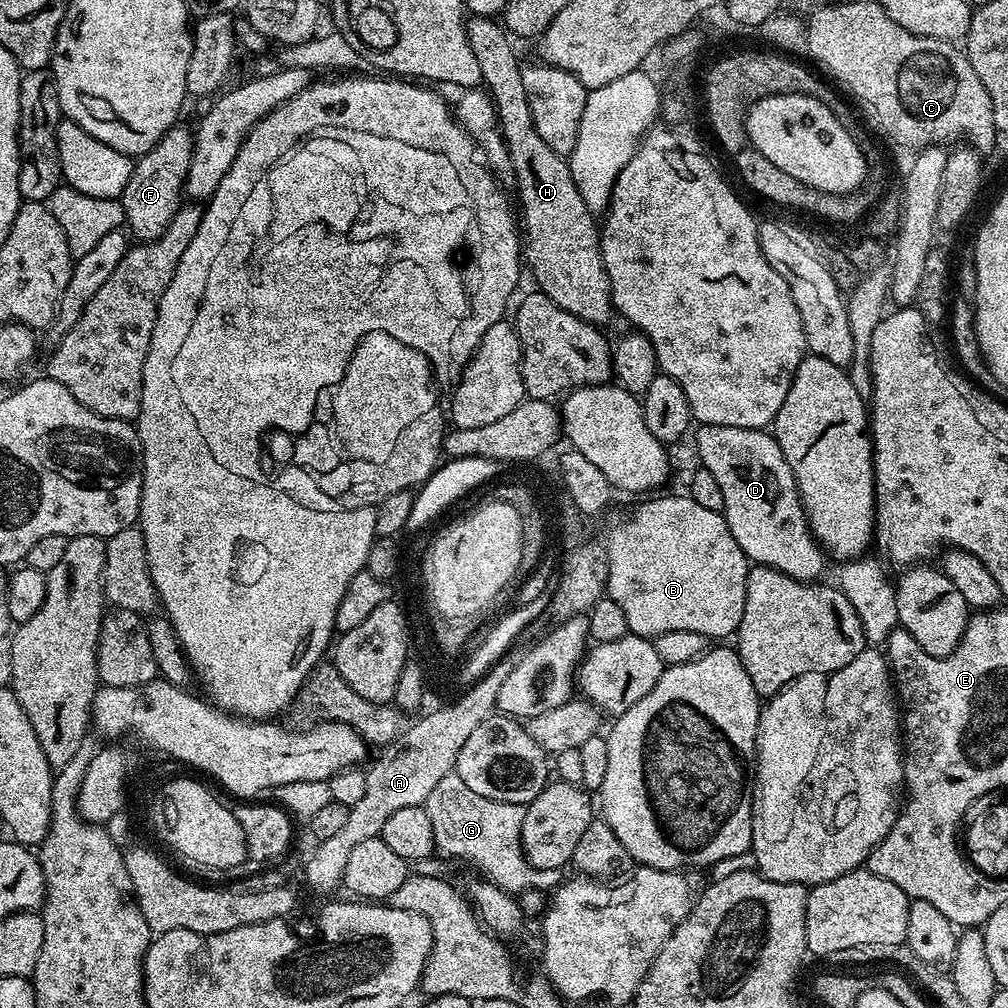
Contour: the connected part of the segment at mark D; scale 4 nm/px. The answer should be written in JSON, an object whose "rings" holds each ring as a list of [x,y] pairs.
{"rings":[[[700,424],[695,432],[699,463],[718,481],[724,518],[744,555],[753,565],[773,568],[795,580],[819,581],[826,552],[808,527],[796,479],[776,437],[768,430],[713,424]]]}

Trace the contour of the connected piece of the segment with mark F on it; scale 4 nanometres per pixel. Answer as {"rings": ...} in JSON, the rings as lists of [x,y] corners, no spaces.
{"rings":[[[177,124],[163,135],[158,143],[147,152],[146,155],[139,157],[134,163],[130,179],[126,182],[126,189],[118,198],[123,206],[123,214],[127,227],[130,226],[131,235],[139,241],[157,240],[163,234],[172,221],[175,214],[182,204],[182,195],[186,174],[189,172],[190,158],[193,157],[193,138],[191,129],[184,128],[182,124]]]}

